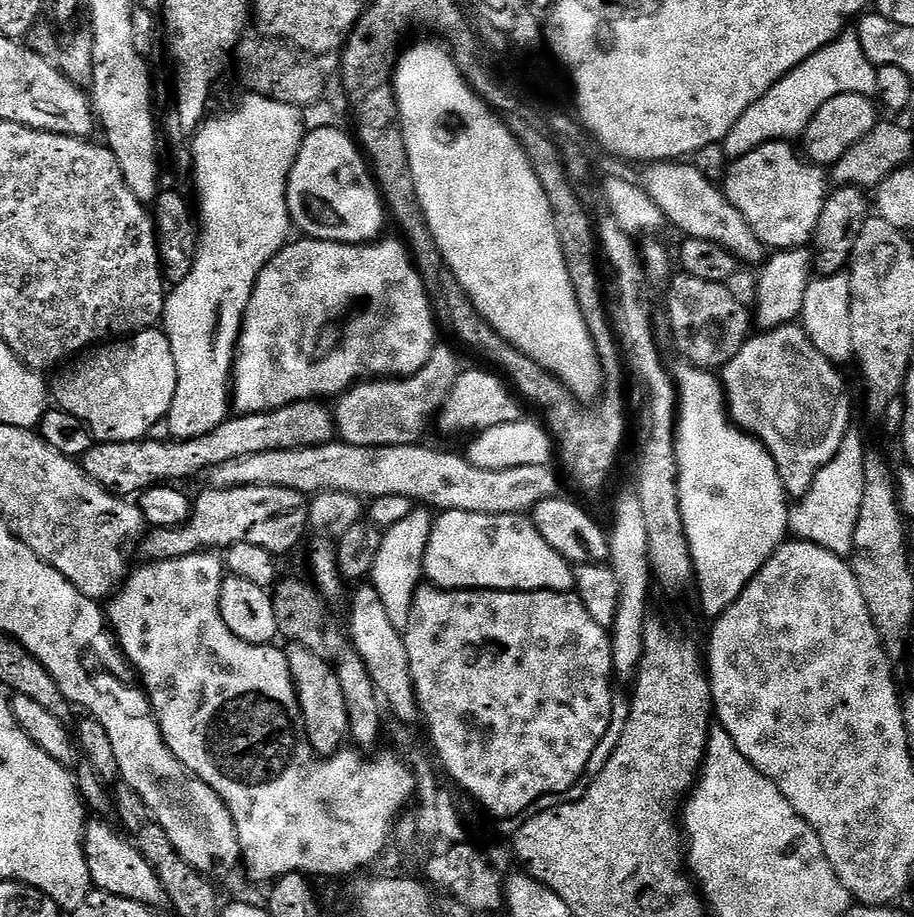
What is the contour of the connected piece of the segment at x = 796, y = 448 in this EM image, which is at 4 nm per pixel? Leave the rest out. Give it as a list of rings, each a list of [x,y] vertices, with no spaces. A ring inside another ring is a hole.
[[[787,324],[753,335],[722,369],[724,395],[732,423],[741,432],[756,437],[774,458],[789,497],[805,496],[814,478],[838,454],[852,424],[852,396],[839,367],[828,361],[804,333],[803,327]]]

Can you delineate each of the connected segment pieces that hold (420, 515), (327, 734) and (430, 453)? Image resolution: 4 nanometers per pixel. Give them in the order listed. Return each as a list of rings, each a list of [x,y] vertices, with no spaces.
[[[414,510],[402,522],[390,526],[381,538],[381,548],[373,563],[370,575],[371,587],[378,590],[382,606],[386,606],[386,615],[398,629],[405,629],[410,622],[410,610],[414,594],[421,587],[424,576],[424,555],[428,545],[428,536],[432,532],[433,513],[428,510]]]
[[[289,643],[287,647],[286,655],[288,657],[288,665],[290,666],[290,674],[296,687],[296,697],[300,703],[300,713],[304,719],[304,729],[308,735],[308,740],[321,757],[334,756],[345,747],[346,741],[350,736],[346,698],[342,694],[342,682],[338,682],[338,674],[335,667],[329,661],[327,664],[323,660],[325,657],[321,653],[314,650],[306,650],[301,644]]]
[[[343,442],[320,444],[316,448],[298,450],[266,450],[262,454],[250,454],[234,462],[222,462],[212,469],[210,484],[213,488],[237,488],[238,486],[282,486],[295,492],[303,492],[311,498],[317,493],[346,492],[350,496],[375,498],[398,494],[422,503],[440,512],[473,512],[491,516],[515,516],[531,513],[543,500],[553,499],[556,492],[556,476],[549,465],[518,466],[517,469],[484,470],[473,468],[468,459],[458,451],[439,452],[436,448],[424,448],[423,443],[388,446],[386,448],[363,448]]]

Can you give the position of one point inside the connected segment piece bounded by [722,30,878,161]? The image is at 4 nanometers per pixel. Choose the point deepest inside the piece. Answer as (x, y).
(787, 109)

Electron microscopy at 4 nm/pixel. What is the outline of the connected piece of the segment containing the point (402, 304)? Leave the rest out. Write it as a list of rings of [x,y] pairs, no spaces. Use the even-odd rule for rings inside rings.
[[[311,238],[293,239],[291,242],[284,245],[280,249],[280,253],[275,256],[270,263],[262,270],[262,274],[258,274],[258,282],[252,291],[252,297],[248,303],[248,308],[244,312],[244,323],[240,326],[240,341],[236,344],[236,359],[232,362],[232,378],[230,381],[230,404],[239,415],[258,414],[259,412],[269,412],[275,408],[281,408],[287,404],[293,404],[299,400],[314,400],[317,398],[328,398],[324,396],[332,396],[331,398],[339,397],[341,394],[348,391],[357,382],[367,381],[369,378],[407,378],[413,376],[418,370],[422,370],[422,366],[426,366],[426,362],[432,356],[433,348],[437,347],[436,340],[436,324],[432,321],[432,308],[428,305],[430,300],[429,293],[424,290],[424,283],[420,280],[420,275],[416,272],[416,266],[412,263],[412,257],[405,245],[399,239],[387,240],[381,238],[370,244],[335,244],[329,240],[314,240]]]

